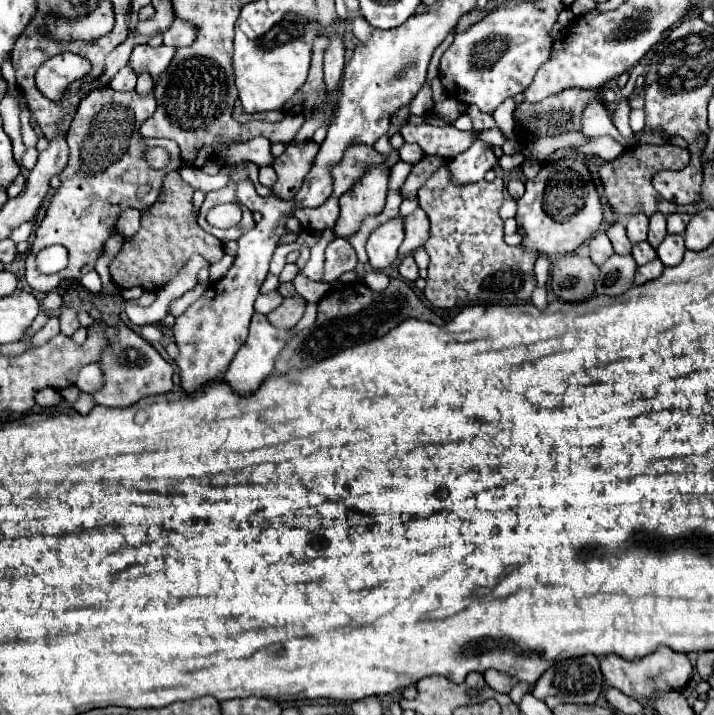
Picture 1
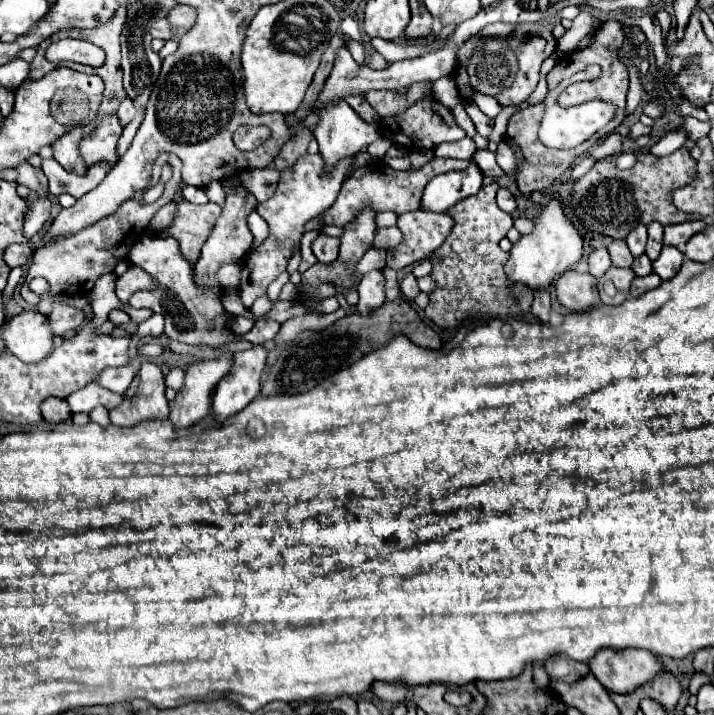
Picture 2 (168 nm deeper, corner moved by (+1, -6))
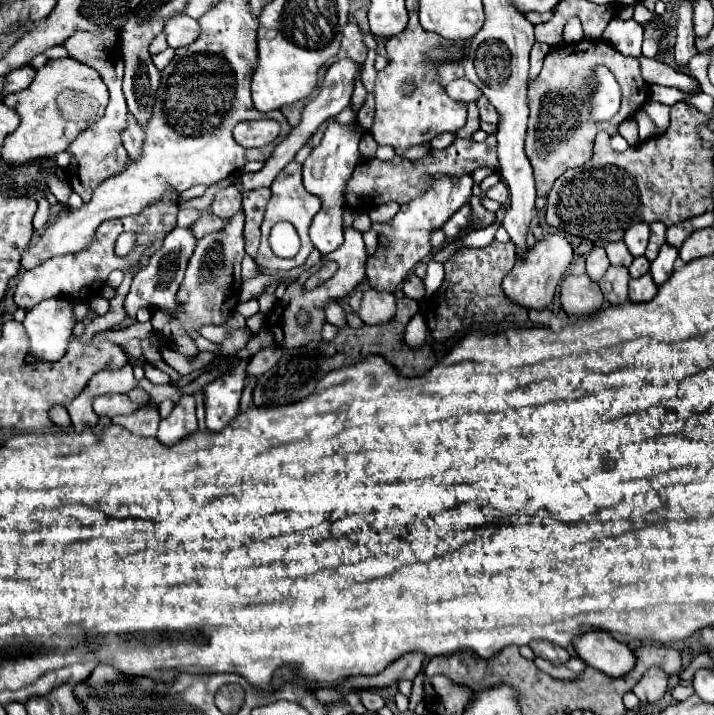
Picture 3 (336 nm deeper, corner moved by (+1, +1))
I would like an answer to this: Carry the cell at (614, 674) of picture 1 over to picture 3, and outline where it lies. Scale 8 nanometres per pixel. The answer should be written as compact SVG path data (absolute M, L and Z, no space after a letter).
M602 631L582 633L574 639L574 649L586 665L610 677L626 675L636 661L634 651L628 645L612 639L608 633Z

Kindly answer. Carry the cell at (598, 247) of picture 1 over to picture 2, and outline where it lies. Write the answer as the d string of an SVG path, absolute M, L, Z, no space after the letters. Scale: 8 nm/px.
M596 248L596 250L592 250L590 256L588 256L588 264L590 264L590 274L592 274L592 276L596 276L596 278L604 276L604 272L612 266L608 250L606 250L606 248Z

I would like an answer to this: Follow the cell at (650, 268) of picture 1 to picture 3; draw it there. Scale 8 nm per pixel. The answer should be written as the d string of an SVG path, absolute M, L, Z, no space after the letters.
M648 273L638 279L630 279L630 301L634 301L634 303L650 301L656 295L656 291L658 291L658 287L654 285L654 281Z

